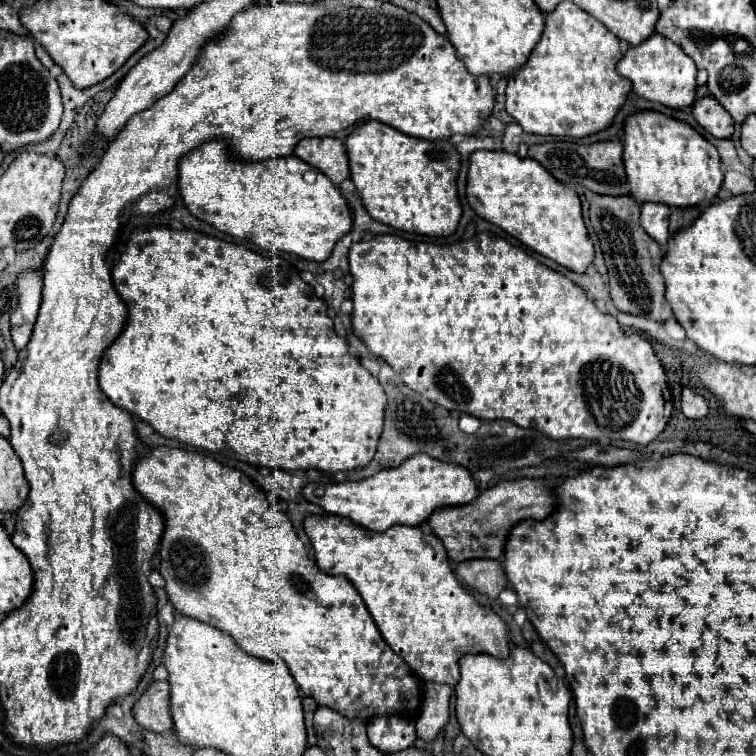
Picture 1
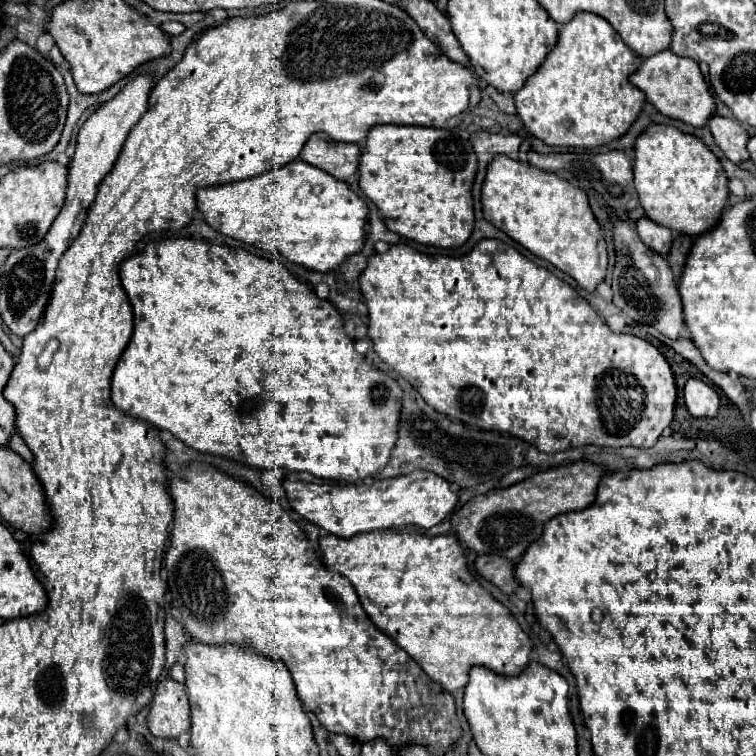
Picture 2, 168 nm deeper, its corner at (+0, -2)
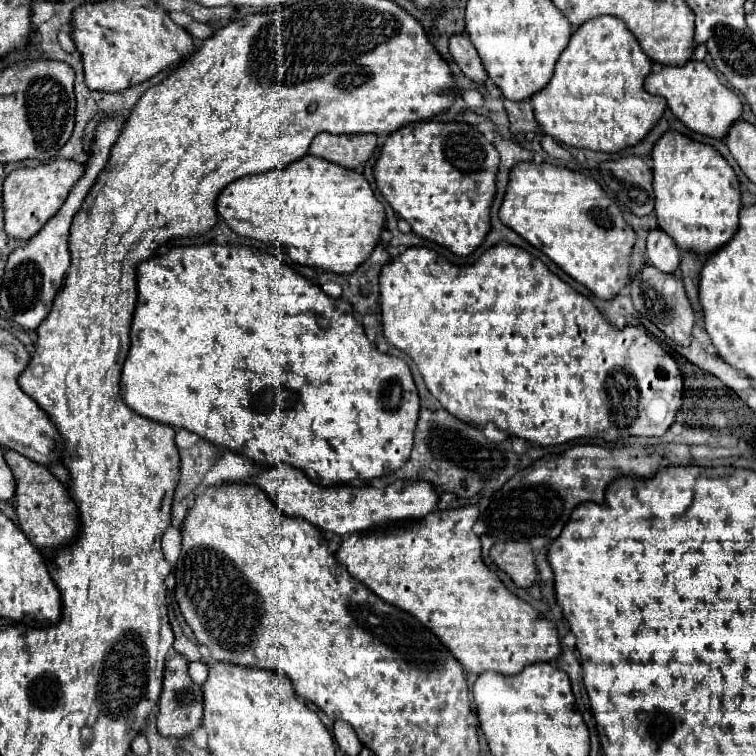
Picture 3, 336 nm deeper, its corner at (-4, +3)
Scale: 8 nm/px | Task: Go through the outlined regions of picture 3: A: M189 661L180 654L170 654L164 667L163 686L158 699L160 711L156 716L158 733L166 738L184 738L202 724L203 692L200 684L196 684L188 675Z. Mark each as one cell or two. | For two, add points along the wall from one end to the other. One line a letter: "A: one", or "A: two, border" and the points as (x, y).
A: one

